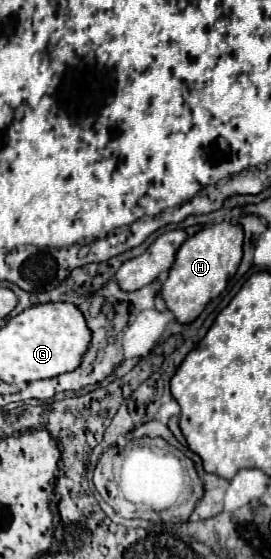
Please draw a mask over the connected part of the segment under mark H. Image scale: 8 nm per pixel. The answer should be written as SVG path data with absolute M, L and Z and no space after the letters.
M222 221L218 225L208 225L182 243L182 247L176 253L176 261L170 269L170 275L160 289L166 307L174 313L174 317L180 323L194 321L208 305L208 301L226 289L228 279L236 273L240 265L242 243L244 243L242 225L228 221Z

